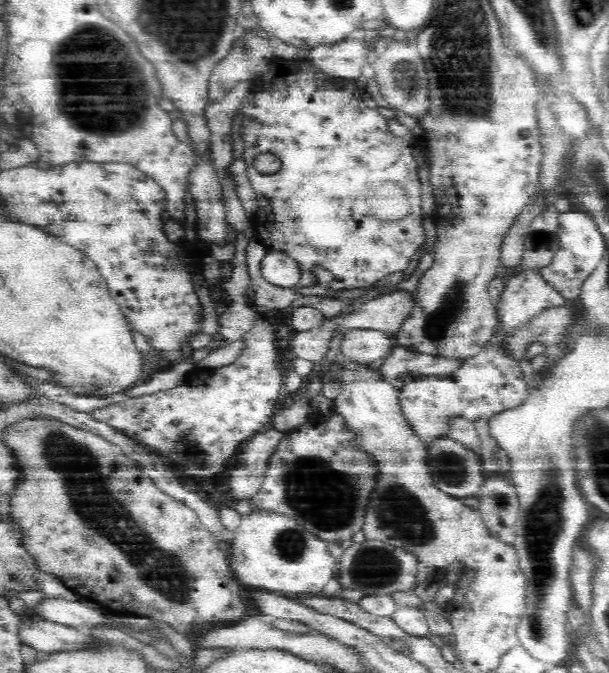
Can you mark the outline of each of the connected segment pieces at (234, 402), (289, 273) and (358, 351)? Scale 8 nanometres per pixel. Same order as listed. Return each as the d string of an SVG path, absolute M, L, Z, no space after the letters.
M261 317L252 328L252 332L244 334L243 341L246 342L242 354L237 360L216 370L196 367L188 375L186 382L174 388L158 390L153 394L144 394L136 397L123 397L124 400L114 400L106 406L87 410L85 413L96 422L101 422L115 428L126 436L144 442L144 446L158 448L161 454L168 456L174 464L182 468L186 474L196 476L210 476L210 474L226 474L224 468L227 459L238 452L242 442L259 433L265 422L277 410L276 404L284 393L285 377L292 369L291 355L283 358L276 351L278 343L274 341L274 330L276 328L263 320Z
M268 250L261 260L260 275L266 282L284 288L297 286L300 271L295 260L288 258L282 252Z
M350 329L344 332L341 352L356 361L378 364L391 354L395 341L379 330Z

